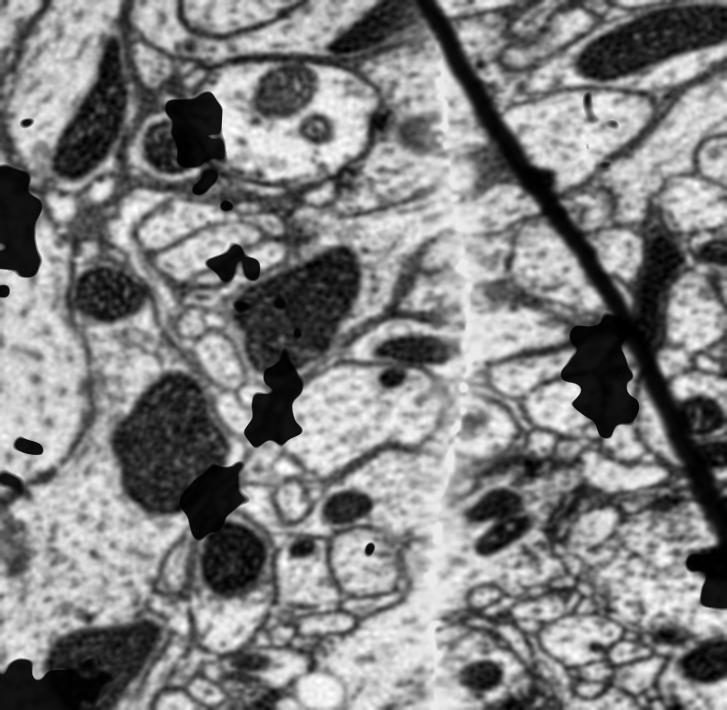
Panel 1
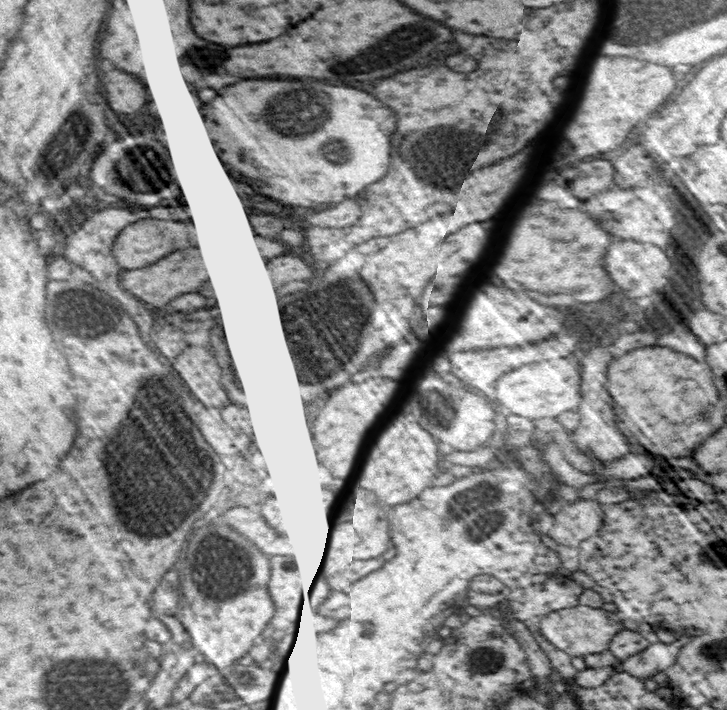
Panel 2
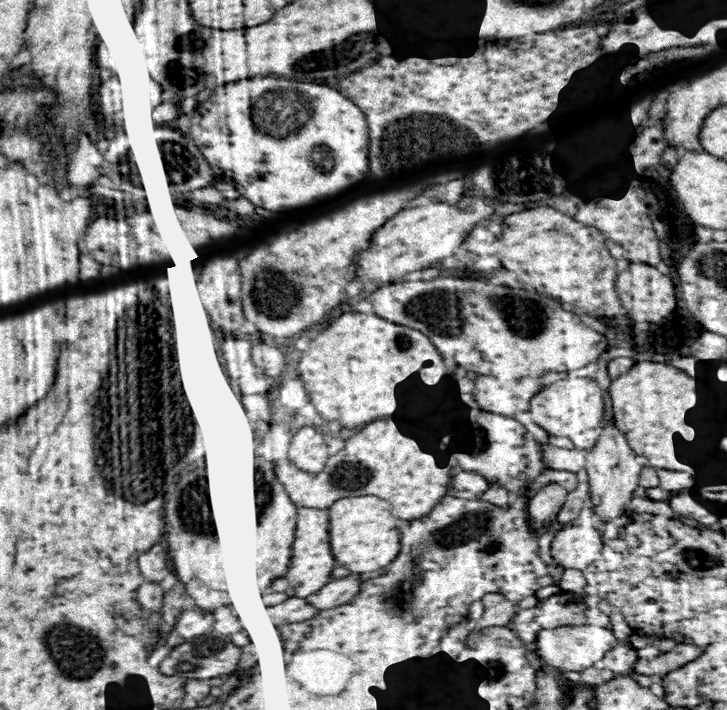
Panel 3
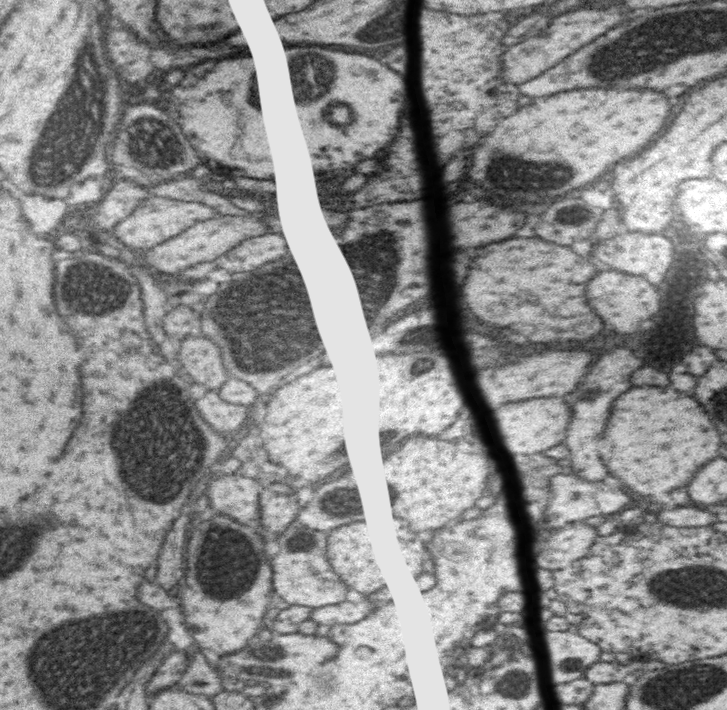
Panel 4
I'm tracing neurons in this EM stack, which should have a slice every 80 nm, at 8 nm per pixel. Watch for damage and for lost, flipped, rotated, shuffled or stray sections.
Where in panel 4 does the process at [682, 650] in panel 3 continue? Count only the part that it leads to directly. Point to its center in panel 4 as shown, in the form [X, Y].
[609, 701]

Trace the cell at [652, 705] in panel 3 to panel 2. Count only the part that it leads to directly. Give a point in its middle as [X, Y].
[612, 708]

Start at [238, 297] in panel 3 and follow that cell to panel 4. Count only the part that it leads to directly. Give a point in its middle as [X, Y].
[202, 358]

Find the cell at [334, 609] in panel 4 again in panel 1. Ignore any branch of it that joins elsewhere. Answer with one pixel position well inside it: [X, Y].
[309, 627]

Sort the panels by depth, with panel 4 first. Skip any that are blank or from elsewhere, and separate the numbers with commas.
4, 1, 2, 3

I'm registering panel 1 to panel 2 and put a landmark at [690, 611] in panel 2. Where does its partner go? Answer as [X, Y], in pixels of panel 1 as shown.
[688, 617]

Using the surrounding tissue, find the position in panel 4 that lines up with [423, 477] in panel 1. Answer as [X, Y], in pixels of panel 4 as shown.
[442, 465]

